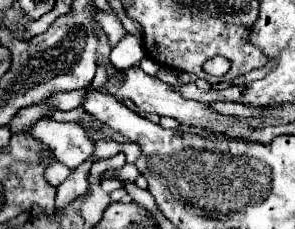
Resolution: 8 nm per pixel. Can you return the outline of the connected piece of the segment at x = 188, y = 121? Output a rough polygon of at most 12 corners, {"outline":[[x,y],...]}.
{"outline":[[141,68],[105,88],[131,98],[141,112],[171,116],[181,126],[223,134],[225,118],[201,102],[177,96]]}

